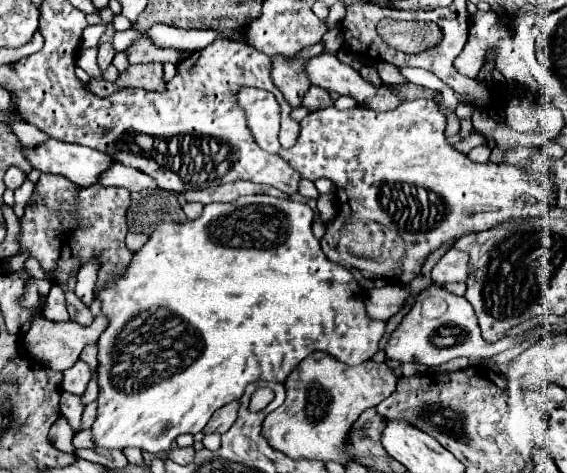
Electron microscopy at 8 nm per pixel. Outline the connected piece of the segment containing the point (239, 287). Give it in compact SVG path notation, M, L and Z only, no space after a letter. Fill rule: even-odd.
M246 195L246 197L238 197L232 203L208 203L204 207L204 213L194 221L186 221L186 223L168 221L160 225L148 237L148 241L138 251L132 253L132 259L124 269L124 273L120 277L114 277L112 283L106 283L102 291L94 295L94 299L102 303L104 317L108 317L108 329L104 329L104 333L98 339L100 391L98 391L98 415L92 425L92 441L96 447L104 447L104 449L138 447L148 453L166 453L170 451L170 445L178 435L182 433L194 435L202 431L216 409L220 409L222 405L234 399L240 399L248 383L254 383L258 379L282 383L288 377L288 373L312 351L326 351L346 365L358 365L362 361L368 361L378 351L386 323L372 321L366 317L364 303L362 303L364 291L360 289L358 281L354 281L348 269L330 261L322 253L320 243L312 235L312 217L314 213L306 203L298 203L292 199L278 199L270 195Z

